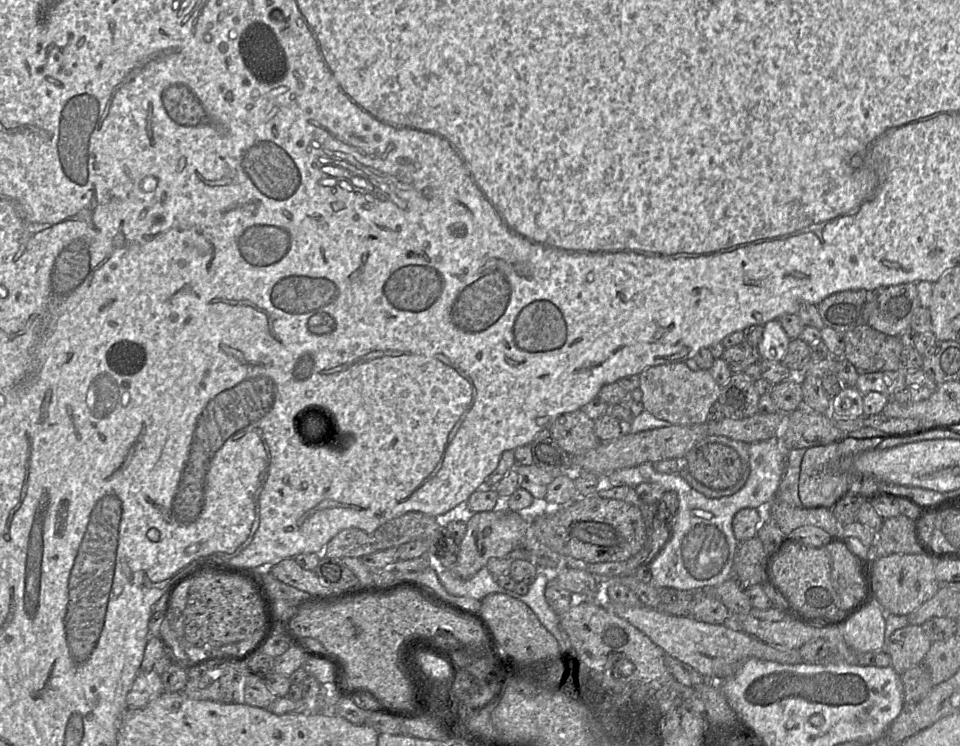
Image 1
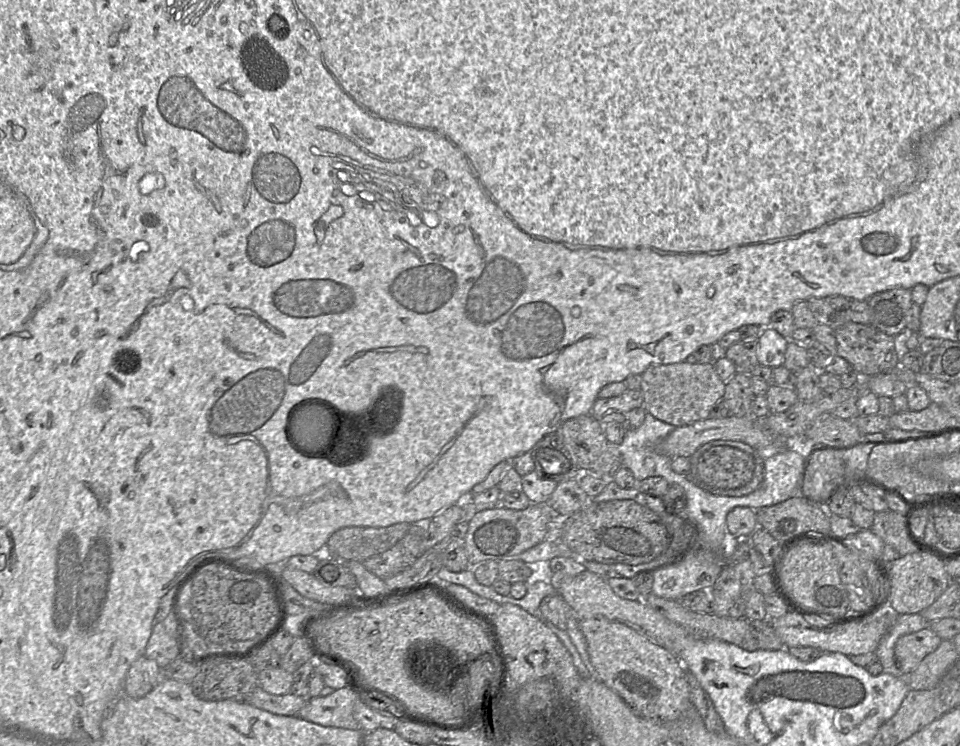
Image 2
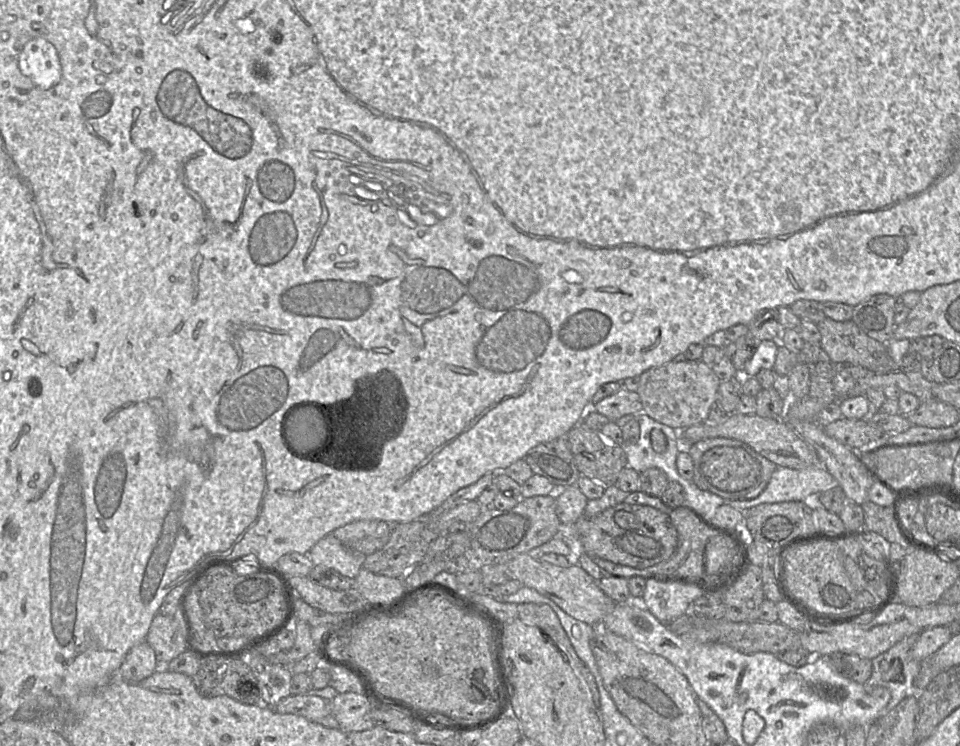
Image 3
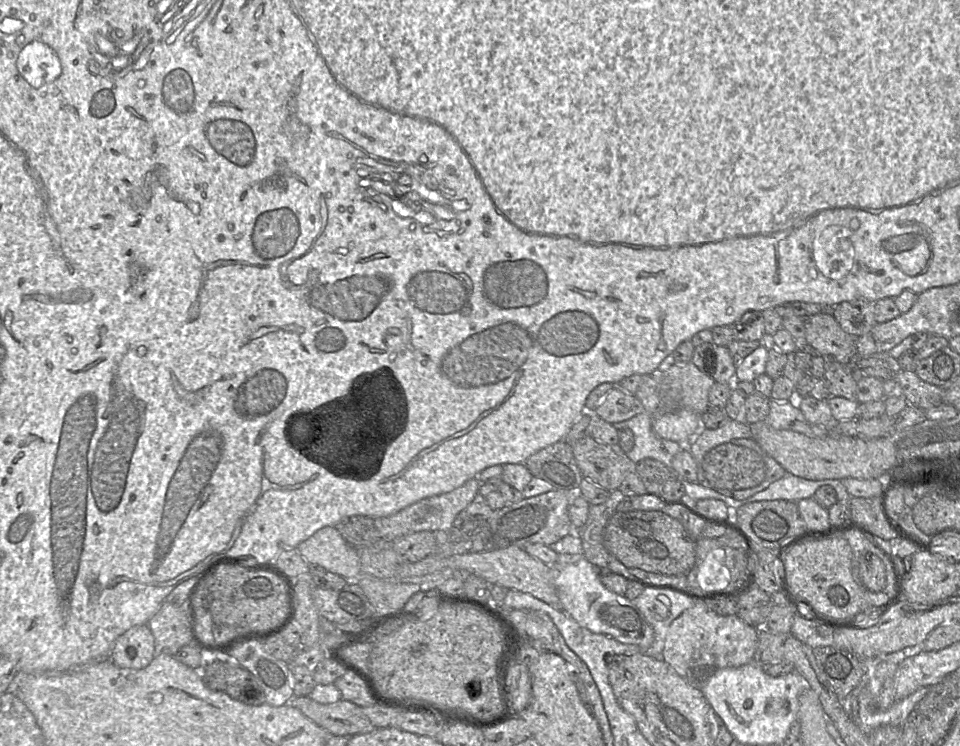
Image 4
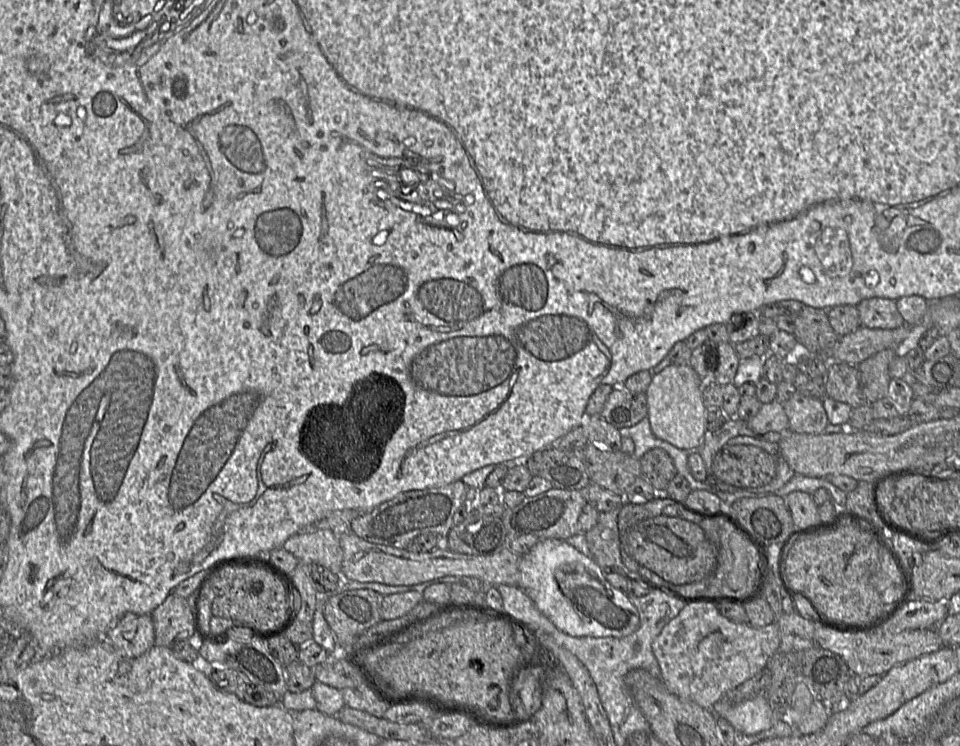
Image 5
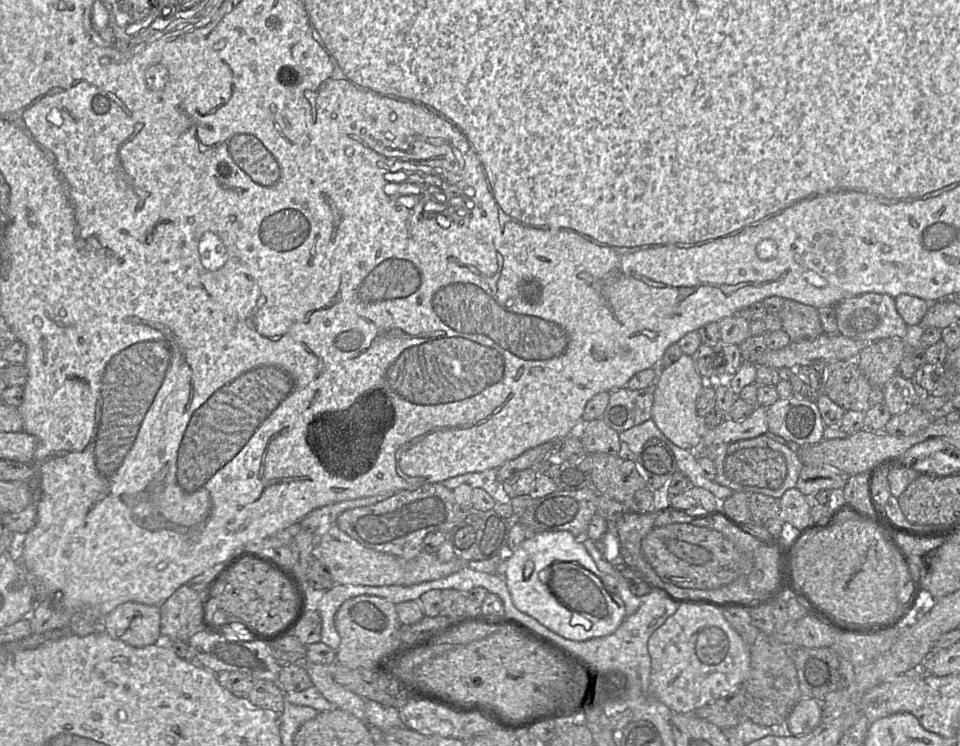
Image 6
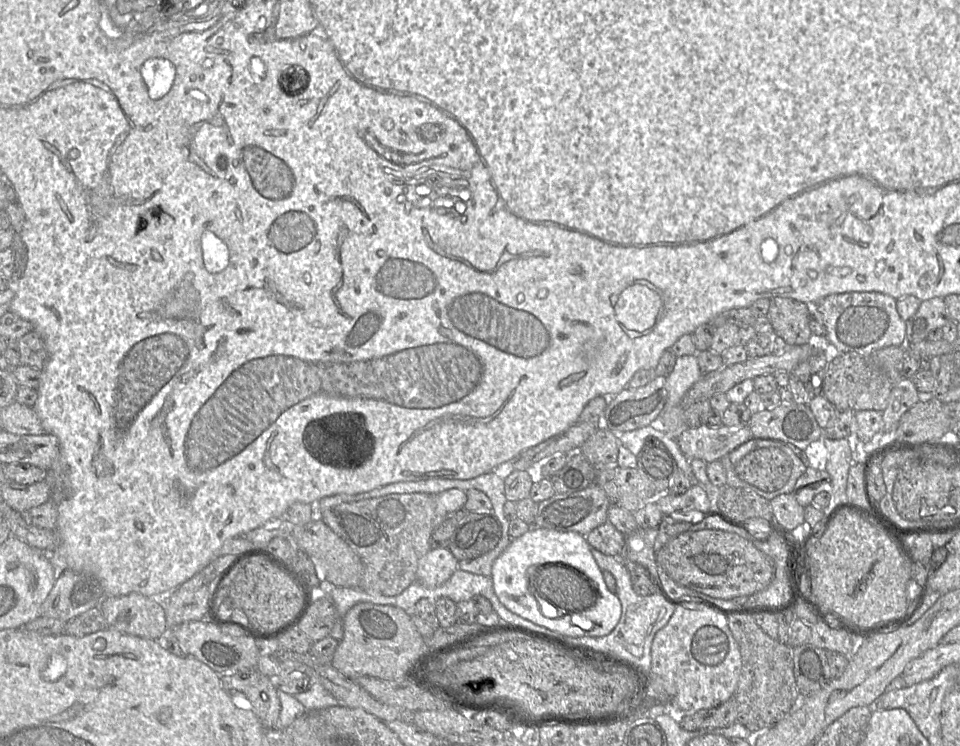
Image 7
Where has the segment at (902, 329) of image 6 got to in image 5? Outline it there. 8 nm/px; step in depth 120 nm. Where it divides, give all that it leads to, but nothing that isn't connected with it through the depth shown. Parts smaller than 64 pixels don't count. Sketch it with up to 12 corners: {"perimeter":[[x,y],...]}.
{"perimeter":[[869,298],[857,305],[861,326],[896,329],[896,301]]}

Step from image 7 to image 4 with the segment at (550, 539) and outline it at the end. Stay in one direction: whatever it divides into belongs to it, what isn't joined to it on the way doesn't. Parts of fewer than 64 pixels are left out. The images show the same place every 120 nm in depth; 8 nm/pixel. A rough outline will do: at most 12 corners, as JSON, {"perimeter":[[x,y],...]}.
{"perimeter":[[583,554],[558,555],[562,611],[593,633],[648,648],[639,608]]}

